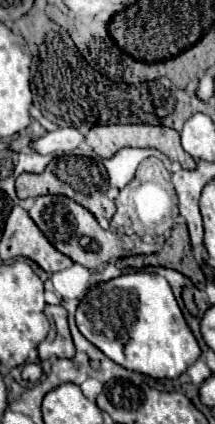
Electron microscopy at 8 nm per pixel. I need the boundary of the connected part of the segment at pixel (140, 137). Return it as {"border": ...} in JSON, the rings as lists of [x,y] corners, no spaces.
{"border":[[[97,125],[85,135],[85,141],[103,159],[111,159],[123,147],[153,147],[153,149],[165,153],[171,161],[177,161],[183,169],[197,167],[195,159],[191,155],[185,155],[185,149],[181,147],[181,141],[179,141],[179,133],[175,129],[169,129],[163,125]]]}

